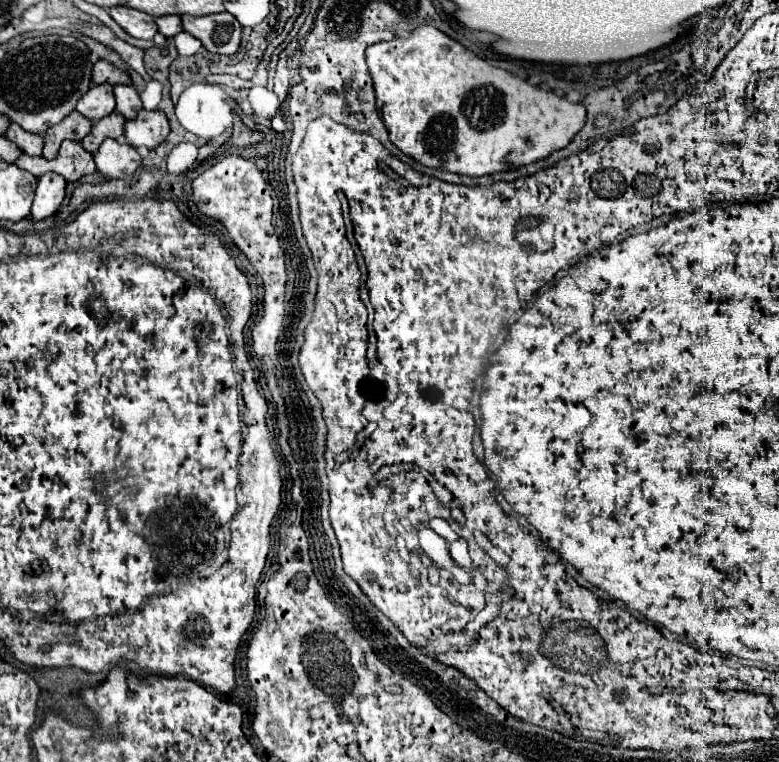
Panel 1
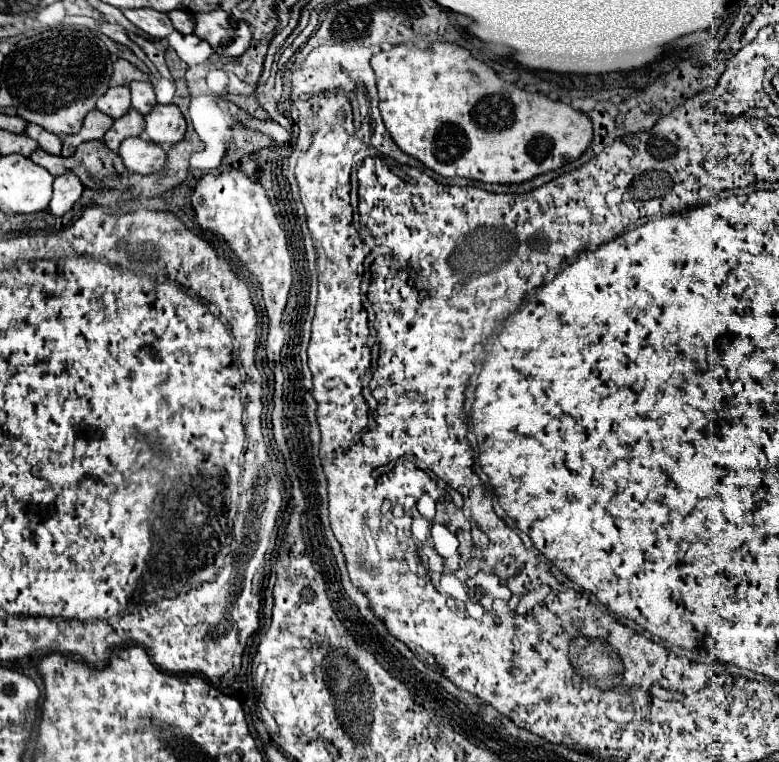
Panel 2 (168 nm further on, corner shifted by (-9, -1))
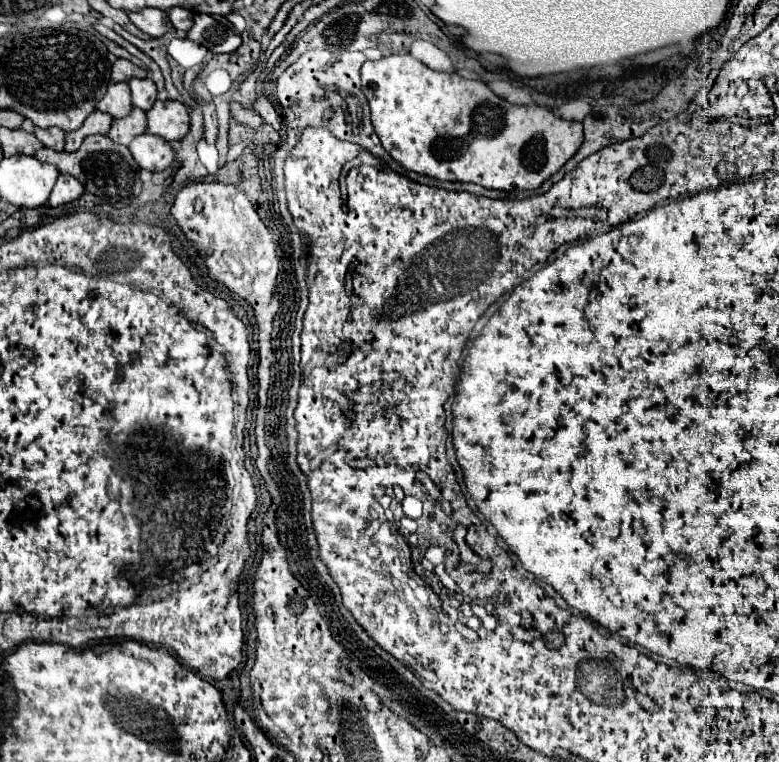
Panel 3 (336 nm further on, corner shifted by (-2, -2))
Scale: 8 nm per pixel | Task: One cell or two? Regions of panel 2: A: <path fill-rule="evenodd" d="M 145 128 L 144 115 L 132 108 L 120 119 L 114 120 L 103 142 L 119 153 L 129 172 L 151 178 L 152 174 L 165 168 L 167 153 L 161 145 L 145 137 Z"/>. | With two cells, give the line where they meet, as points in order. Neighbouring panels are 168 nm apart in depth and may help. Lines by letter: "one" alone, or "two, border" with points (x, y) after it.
A: two, border (143, 135), (128, 136), (120, 144), (118, 151)

